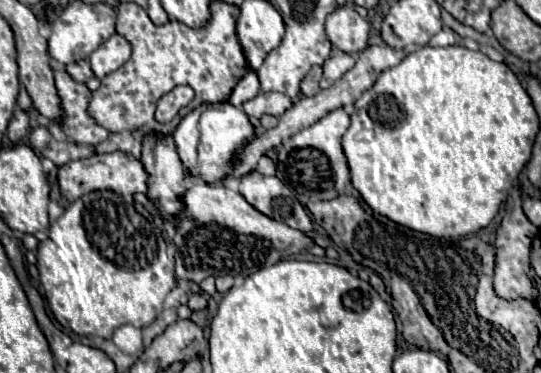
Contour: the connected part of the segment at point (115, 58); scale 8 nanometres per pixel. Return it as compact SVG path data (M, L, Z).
M110 36L100 48L90 54L90 66L96 78L104 78L106 74L118 70L130 58L130 44L120 36Z

